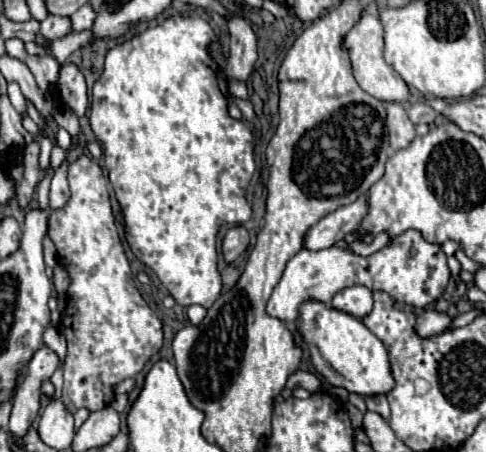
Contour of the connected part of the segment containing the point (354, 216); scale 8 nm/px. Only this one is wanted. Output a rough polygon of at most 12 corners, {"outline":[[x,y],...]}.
{"outline":[[367,199],[335,209],[305,233],[309,251],[333,247],[353,233]]}

